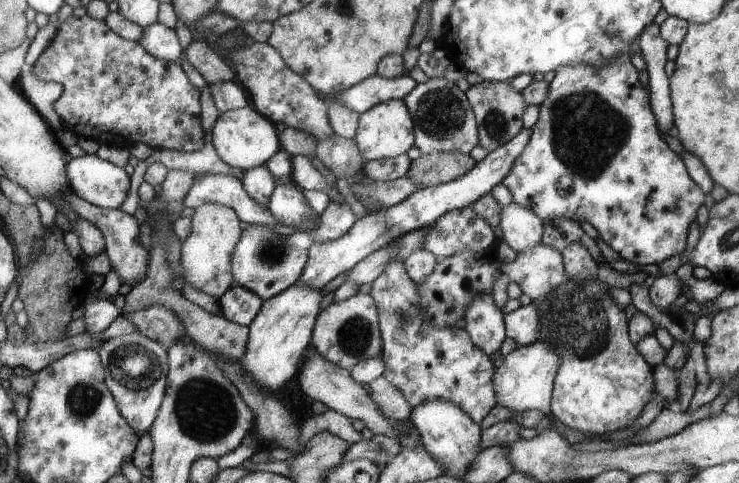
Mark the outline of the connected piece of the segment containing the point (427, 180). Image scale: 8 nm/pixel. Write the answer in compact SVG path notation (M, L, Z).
M437 152L421 154L412 161L406 176L414 180L419 189L452 182L464 176L477 165L468 154L459 152Z

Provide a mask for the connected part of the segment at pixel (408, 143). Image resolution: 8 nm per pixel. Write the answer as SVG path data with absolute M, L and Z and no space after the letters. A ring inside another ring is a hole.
M388 99L359 114L358 132L354 139L365 162L406 154L416 144L416 130L412 112L404 99Z

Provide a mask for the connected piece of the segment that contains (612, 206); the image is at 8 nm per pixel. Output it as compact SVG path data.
M614 58L608 64L604 64L602 68L590 66L590 64L576 64L574 66L566 64L566 66L558 66L555 70L555 76L549 83L549 93L546 94L546 100L539 104L539 118L532 129L530 142L524 148L522 154L516 158L512 164L512 170L504 176L502 184L512 193L513 201L518 206L528 208L532 214L537 214L542 222L548 222L552 218L570 218L578 224L588 222L596 228L602 240L616 250L616 254L626 260L632 262L636 266L641 266L642 269L650 269L655 267L660 262L680 254L686 250L686 234L688 234L688 226L692 220L696 220L696 210L699 211L704 204L705 191L701 186L694 182L693 177L689 174L689 169L685 162L670 148L668 143L664 142L658 136L658 128L656 128L656 120L652 116L650 102L648 102L648 88L644 90L640 80L638 80L638 70L630 62L630 58Z

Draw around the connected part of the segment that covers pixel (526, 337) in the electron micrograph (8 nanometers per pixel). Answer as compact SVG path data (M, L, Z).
M530 303L505 314L506 334L519 346L528 346L538 341L538 310Z

